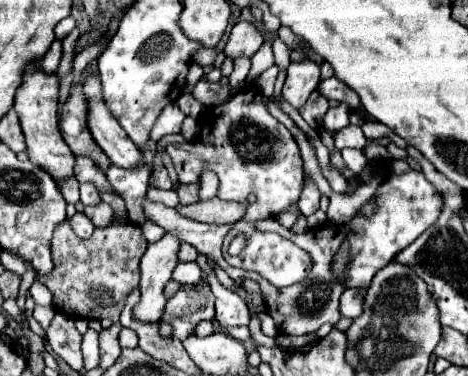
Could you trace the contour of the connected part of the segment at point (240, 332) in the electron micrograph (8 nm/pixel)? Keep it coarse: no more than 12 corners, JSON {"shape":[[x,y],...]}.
{"shape":[[247,326],[221,328],[231,338],[247,342],[249,328]]}

